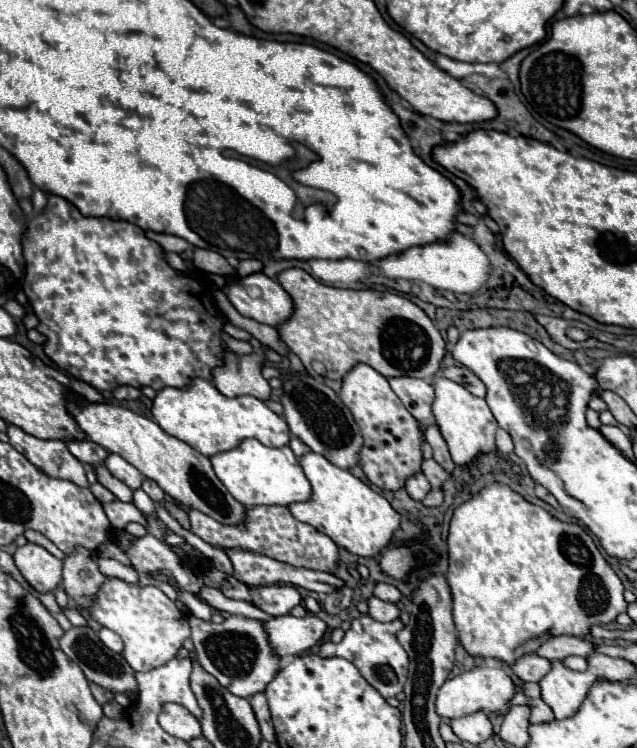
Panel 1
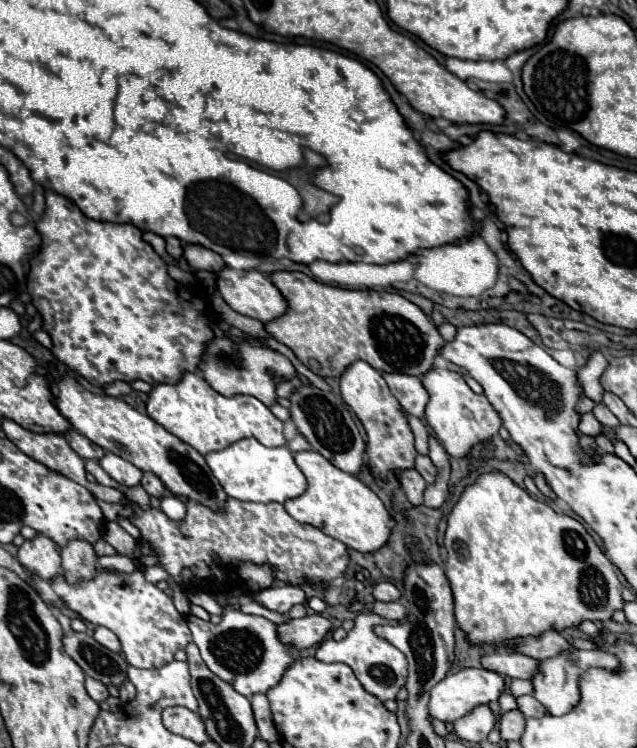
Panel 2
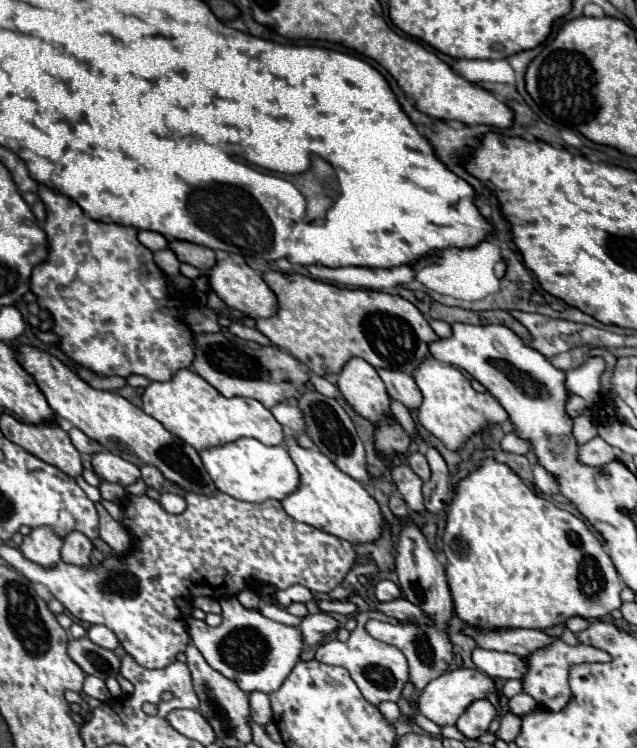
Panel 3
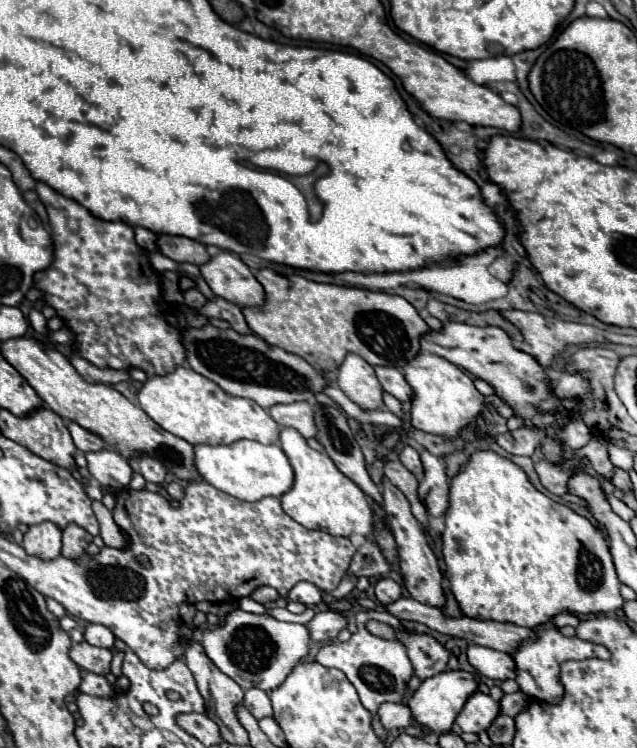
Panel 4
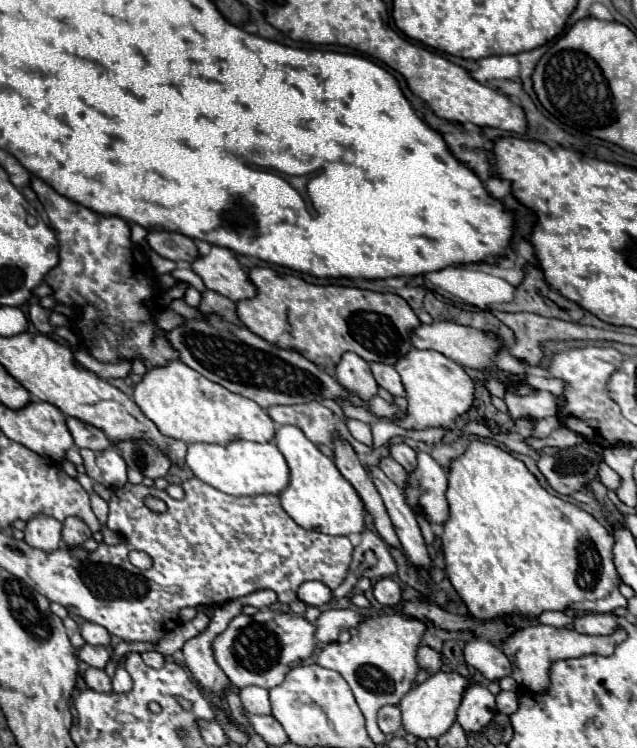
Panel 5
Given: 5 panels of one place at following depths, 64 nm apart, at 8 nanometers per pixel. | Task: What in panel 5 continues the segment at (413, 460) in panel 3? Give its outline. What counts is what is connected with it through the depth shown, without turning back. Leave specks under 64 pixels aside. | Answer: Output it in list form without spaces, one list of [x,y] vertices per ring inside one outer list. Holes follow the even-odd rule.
[[[390,444],[390,456],[406,470],[412,472],[416,468],[416,452],[406,444]]]

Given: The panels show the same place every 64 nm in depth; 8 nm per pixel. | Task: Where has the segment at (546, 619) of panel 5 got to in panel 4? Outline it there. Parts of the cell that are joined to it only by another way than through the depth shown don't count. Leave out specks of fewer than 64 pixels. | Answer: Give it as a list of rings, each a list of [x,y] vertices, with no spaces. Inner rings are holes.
[[[562,612],[562,614],[558,614],[558,616],[552,616],[550,618],[550,624],[554,624],[556,628],[564,628],[564,626],[576,626],[580,620],[574,616],[574,614],[566,614],[566,612]]]

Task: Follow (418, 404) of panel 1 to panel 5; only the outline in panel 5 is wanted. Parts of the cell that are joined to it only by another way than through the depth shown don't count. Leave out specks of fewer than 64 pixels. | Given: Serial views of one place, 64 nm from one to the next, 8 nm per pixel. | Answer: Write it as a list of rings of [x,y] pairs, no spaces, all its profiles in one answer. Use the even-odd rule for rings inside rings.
[[[372,362],[370,370],[372,370],[378,386],[386,388],[392,396],[404,396],[404,386],[400,384],[400,376],[392,366],[382,364],[382,362]]]

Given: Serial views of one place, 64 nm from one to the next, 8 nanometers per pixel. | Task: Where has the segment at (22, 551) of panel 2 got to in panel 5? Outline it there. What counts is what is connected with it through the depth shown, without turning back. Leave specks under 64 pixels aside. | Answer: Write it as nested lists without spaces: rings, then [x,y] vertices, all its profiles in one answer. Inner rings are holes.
[[[38,514],[26,522],[26,542],[32,544],[34,548],[44,548],[50,552],[52,548],[60,548],[62,540],[62,522],[58,522],[52,516]]]

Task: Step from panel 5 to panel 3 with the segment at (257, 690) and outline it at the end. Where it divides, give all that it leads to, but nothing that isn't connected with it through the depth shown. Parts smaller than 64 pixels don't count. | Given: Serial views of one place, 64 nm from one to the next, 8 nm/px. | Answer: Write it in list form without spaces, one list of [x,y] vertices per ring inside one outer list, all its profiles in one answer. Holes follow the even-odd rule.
[[[250,692],[248,702],[250,702],[250,718],[252,720],[256,720],[260,726],[272,722],[270,700],[268,700],[268,696],[264,692]]]

